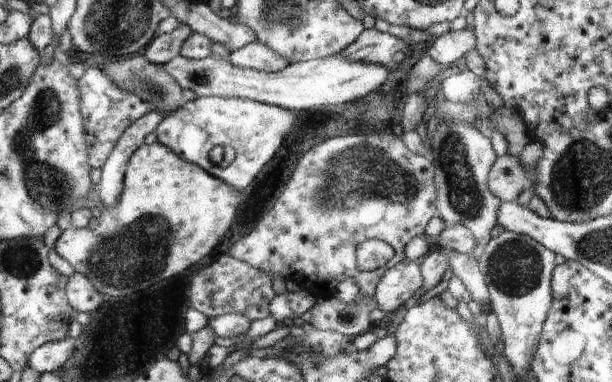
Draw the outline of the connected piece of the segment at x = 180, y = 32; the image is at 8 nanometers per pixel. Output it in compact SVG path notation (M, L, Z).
M180 23L172 32L157 35L142 51L145 59L155 65L165 65L180 55L183 42L193 34L187 24Z

